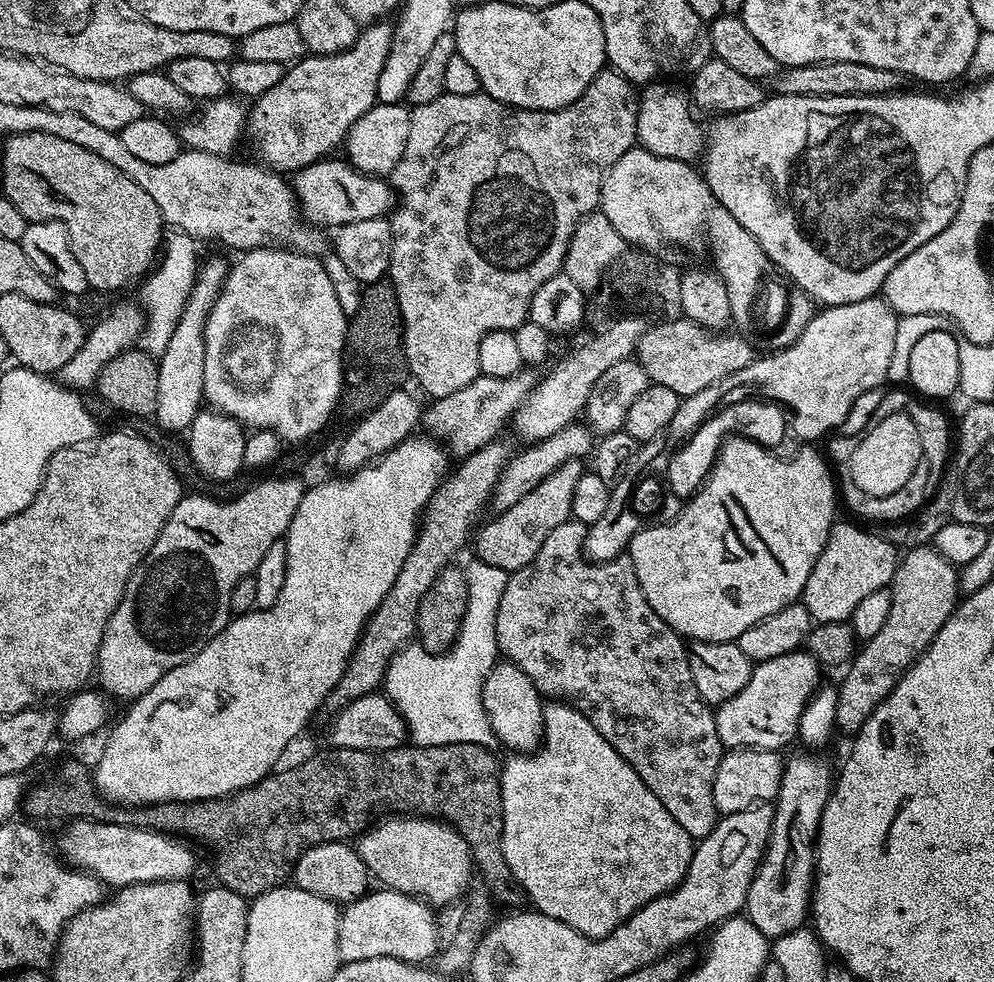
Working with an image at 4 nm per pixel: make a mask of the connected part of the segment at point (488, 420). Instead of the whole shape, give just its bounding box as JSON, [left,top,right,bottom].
[422,370,538,458]

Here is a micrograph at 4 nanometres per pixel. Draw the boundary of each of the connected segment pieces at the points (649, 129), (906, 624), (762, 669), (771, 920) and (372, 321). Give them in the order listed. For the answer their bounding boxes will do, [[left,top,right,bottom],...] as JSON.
[[636,82,704,161],[836,547,961,734],[715,650,822,750],[744,750,834,938],[339,282,409,418]]

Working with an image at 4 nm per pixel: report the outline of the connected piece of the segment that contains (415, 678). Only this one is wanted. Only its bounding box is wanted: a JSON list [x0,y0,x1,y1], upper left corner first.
[382,558,509,749]

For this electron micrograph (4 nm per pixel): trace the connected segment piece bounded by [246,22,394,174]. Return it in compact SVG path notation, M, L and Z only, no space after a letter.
M388 22L369 24L352 48L337 56L305 55L285 71L274 90L255 97L256 105L246 116L246 134L269 169L292 174L343 145L350 126L378 102L378 74L386 66L393 31Z

